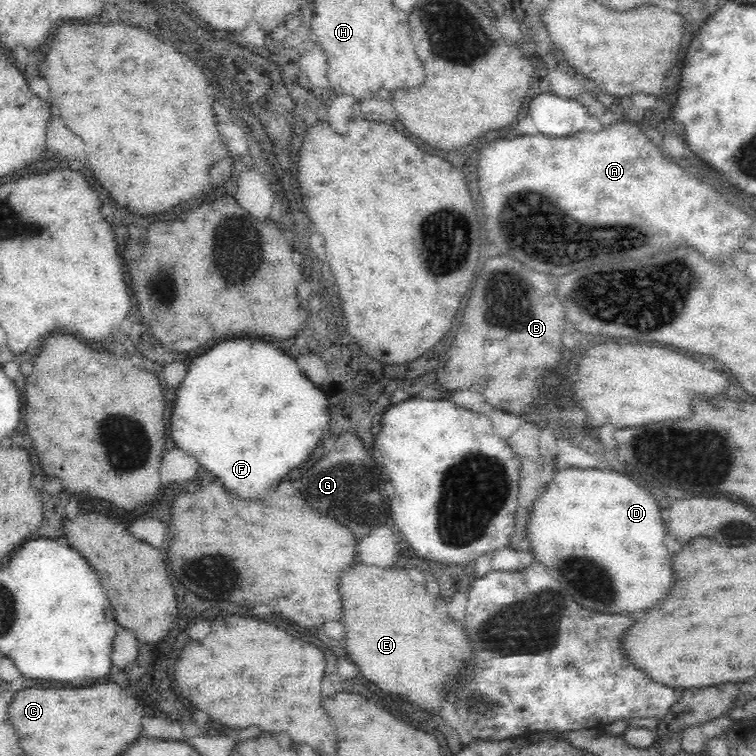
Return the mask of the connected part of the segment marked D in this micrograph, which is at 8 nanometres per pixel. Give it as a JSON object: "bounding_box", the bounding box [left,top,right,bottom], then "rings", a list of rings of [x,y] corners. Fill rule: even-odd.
{"bounding_box":[527,467,674,614],"rings":[[[564,467],[559,471],[556,471],[551,478],[551,481],[546,485],[546,488],[541,492],[541,496],[533,506],[533,511],[531,512],[531,517],[529,518],[527,524],[527,534],[528,538],[531,542],[531,551],[533,551],[533,555],[537,558],[548,570],[548,574],[552,578],[555,578],[565,590],[566,594],[570,595],[574,601],[578,603],[578,605],[590,610],[594,611],[594,613],[602,613],[602,614],[632,614],[632,612],[636,612],[636,610],[642,610],[642,612],[646,612],[646,610],[652,610],[656,604],[660,604],[658,600],[664,600],[666,596],[668,596],[668,592],[670,592],[670,588],[674,586],[674,572],[672,572],[672,566],[670,566],[670,552],[666,550],[666,546],[664,546],[664,520],[662,520],[662,516],[660,516],[660,506],[658,506],[658,502],[656,499],[652,498],[644,488],[640,488],[640,483],[636,478],[632,478],[630,474],[634,474],[634,472],[627,474],[620,474],[617,471],[614,471],[614,468],[610,470],[598,470],[598,469],[577,469],[574,467]]]}

